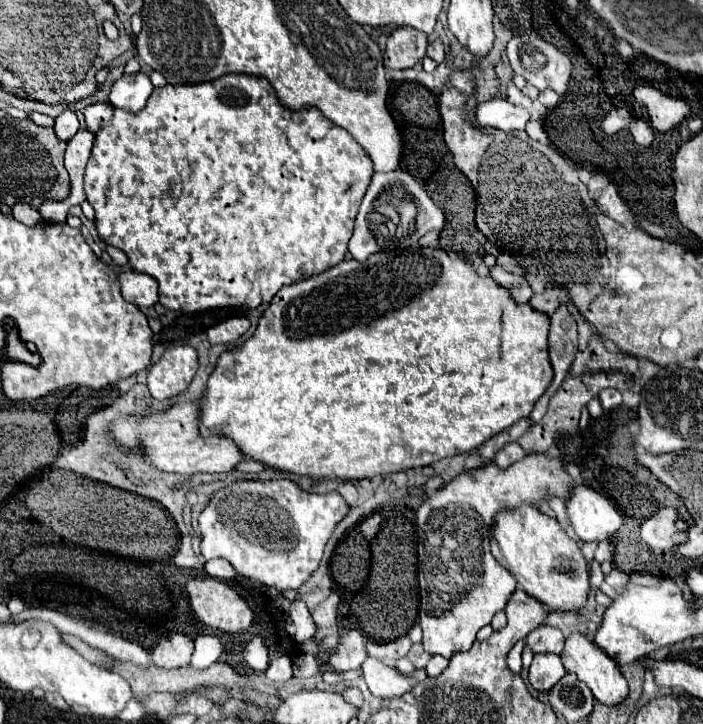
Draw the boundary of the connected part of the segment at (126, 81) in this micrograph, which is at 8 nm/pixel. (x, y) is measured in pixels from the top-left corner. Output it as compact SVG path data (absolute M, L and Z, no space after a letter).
M142 72L138 74L124 74L110 92L110 104L116 108L124 108L130 112L138 112L144 108L148 96L152 94L154 86L150 78Z

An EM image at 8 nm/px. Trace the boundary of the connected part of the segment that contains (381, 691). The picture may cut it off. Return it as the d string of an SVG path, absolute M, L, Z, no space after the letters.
M376 658L364 660L364 678L368 684L368 690L376 698L394 698L414 688L414 684L422 682L426 678L426 670L414 670L412 674L400 674L396 668L390 668L382 664Z

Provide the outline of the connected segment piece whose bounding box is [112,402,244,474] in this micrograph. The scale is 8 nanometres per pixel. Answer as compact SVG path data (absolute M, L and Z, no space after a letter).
M194 402L174 404L162 414L152 414L144 418L124 418L112 424L116 442L124 448L134 448L136 444L146 446L148 462L156 468L176 474L200 474L200 472L232 472L242 460L244 454L234 446L234 440L218 434L202 436L200 434L200 406Z

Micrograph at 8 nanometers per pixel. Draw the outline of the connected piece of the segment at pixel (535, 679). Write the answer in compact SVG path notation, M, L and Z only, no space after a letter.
M534 654L530 664L530 684L538 692L548 692L566 674L558 654Z

